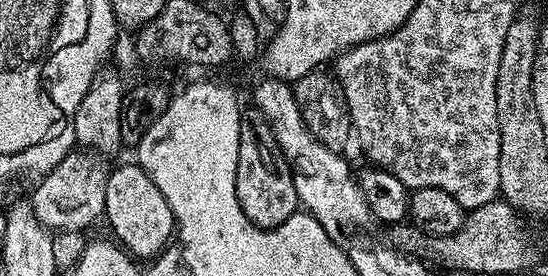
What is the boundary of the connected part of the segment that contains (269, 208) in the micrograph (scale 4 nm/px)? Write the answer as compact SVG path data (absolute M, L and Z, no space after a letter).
M254 107L245 108L240 115L236 194L246 219L263 229L286 223L286 219L301 208L298 191L294 191L292 172L278 147L278 139L274 139L270 123Z

